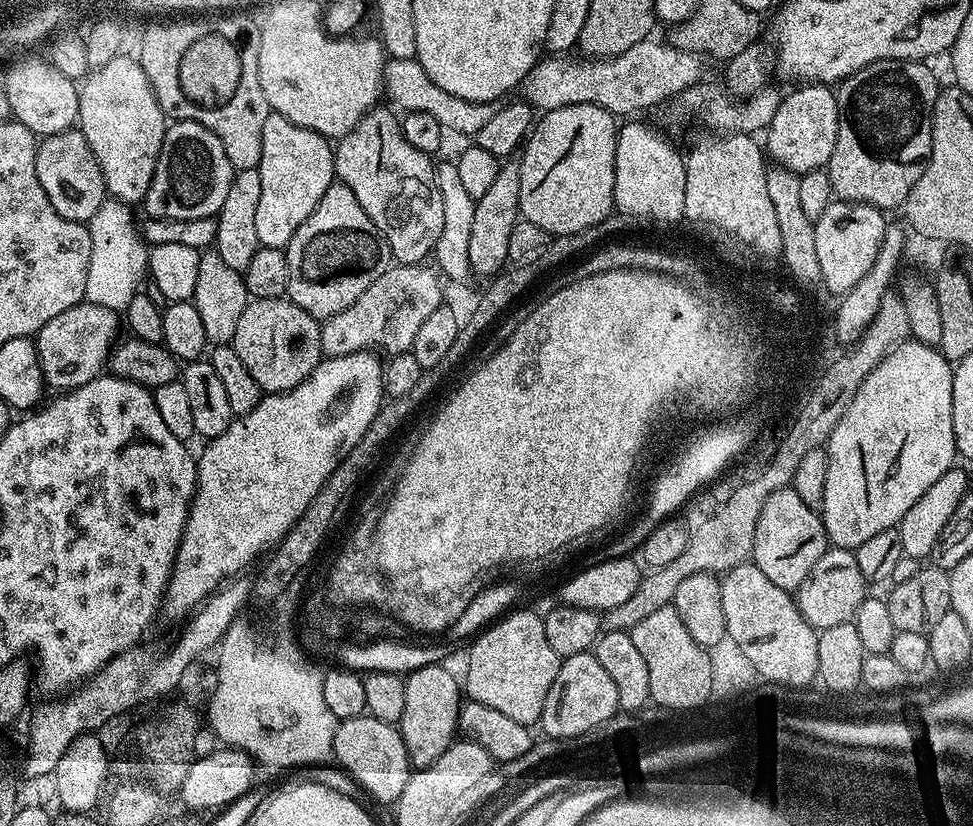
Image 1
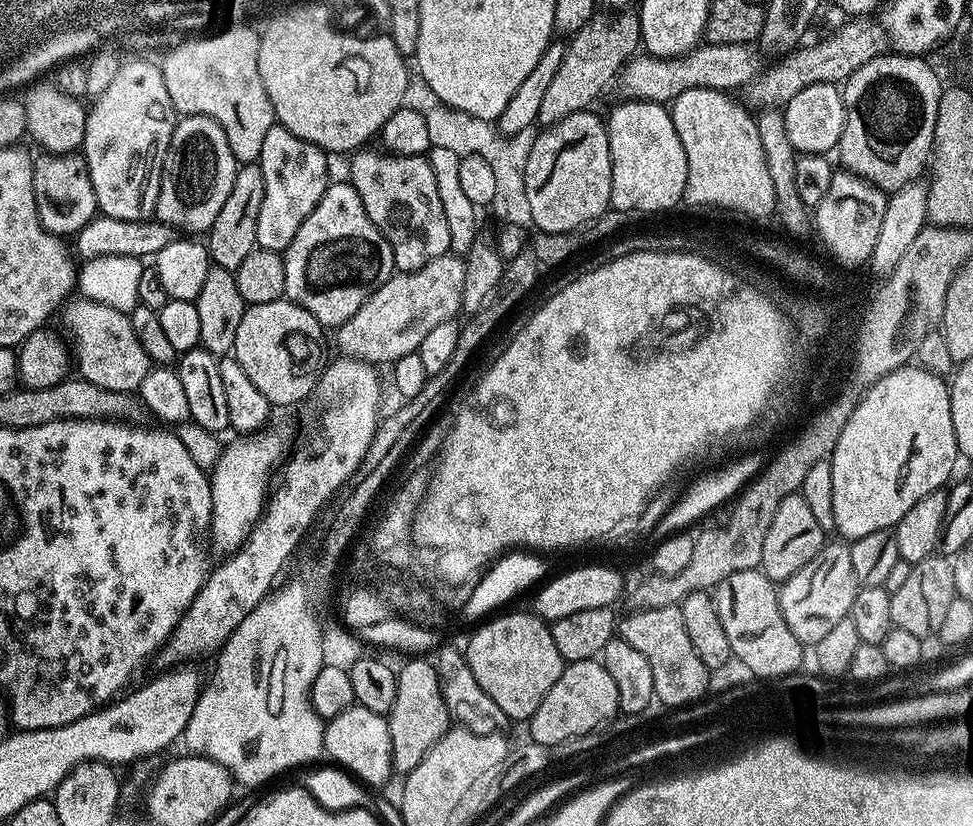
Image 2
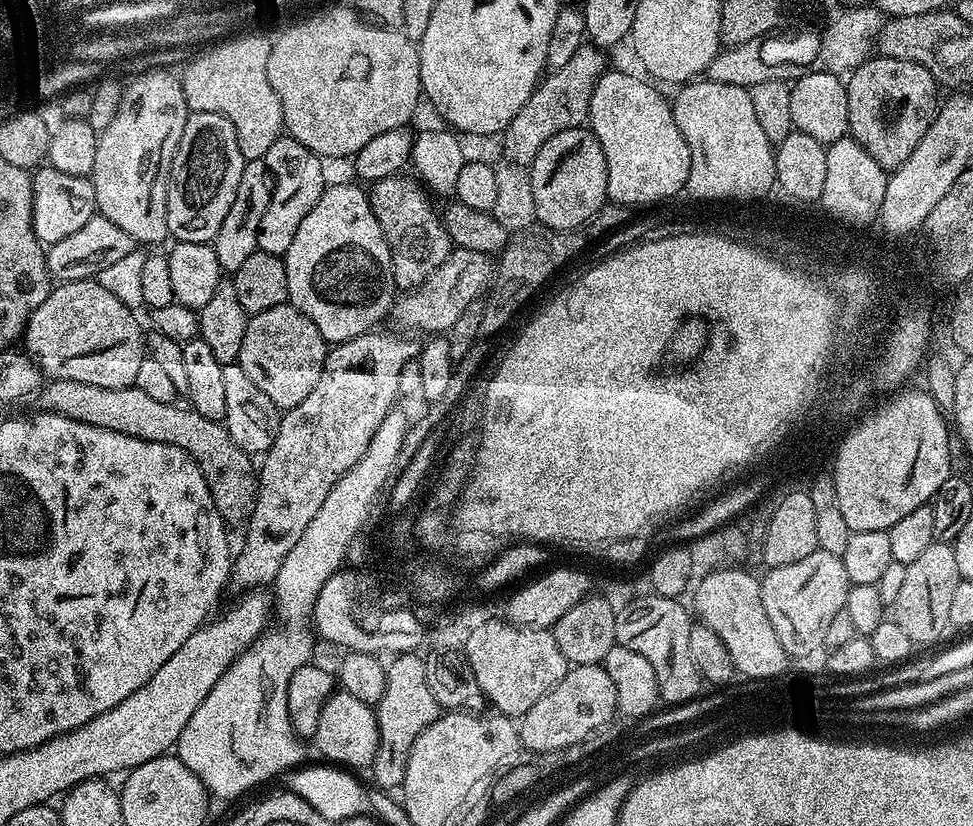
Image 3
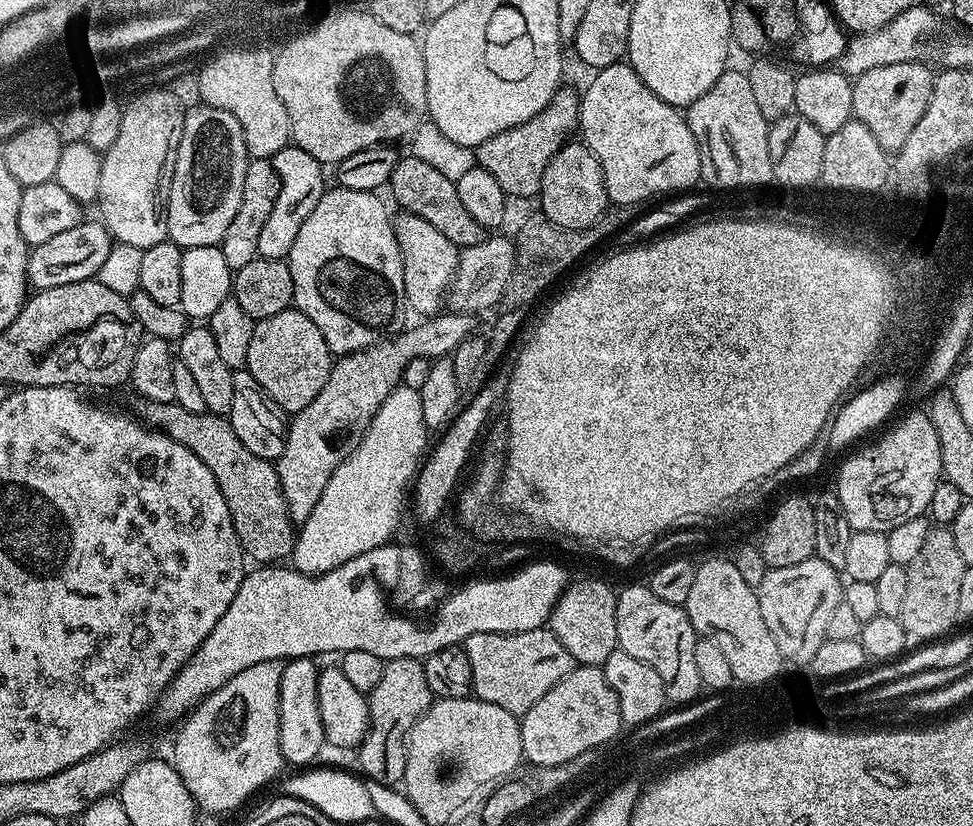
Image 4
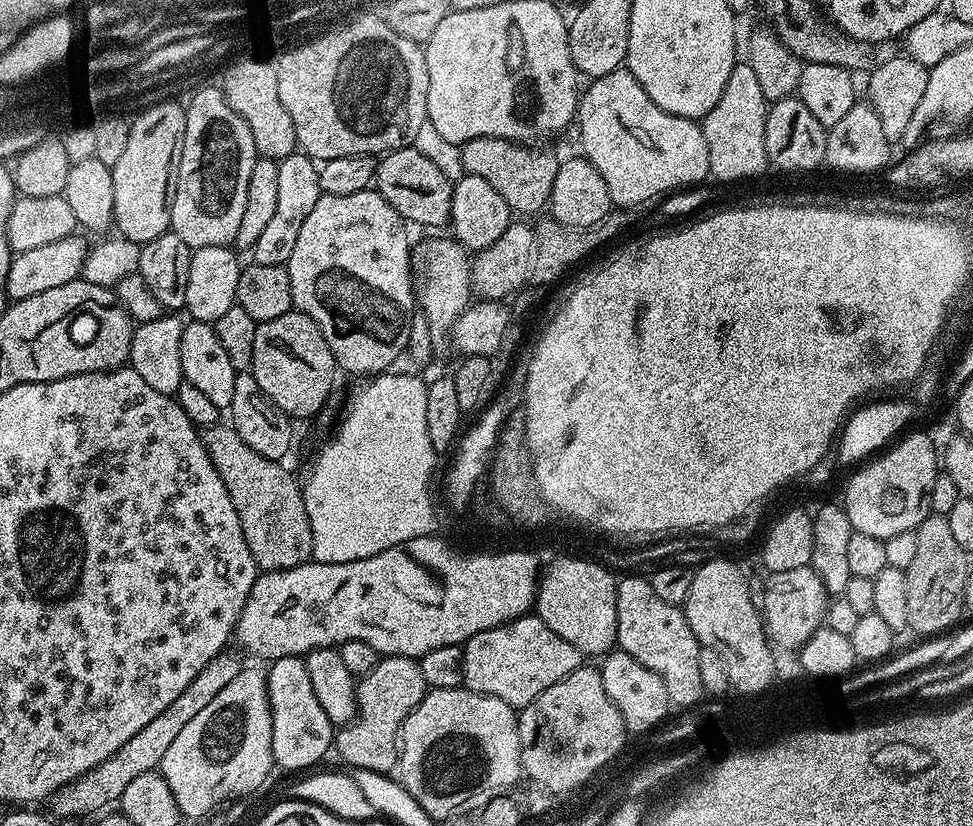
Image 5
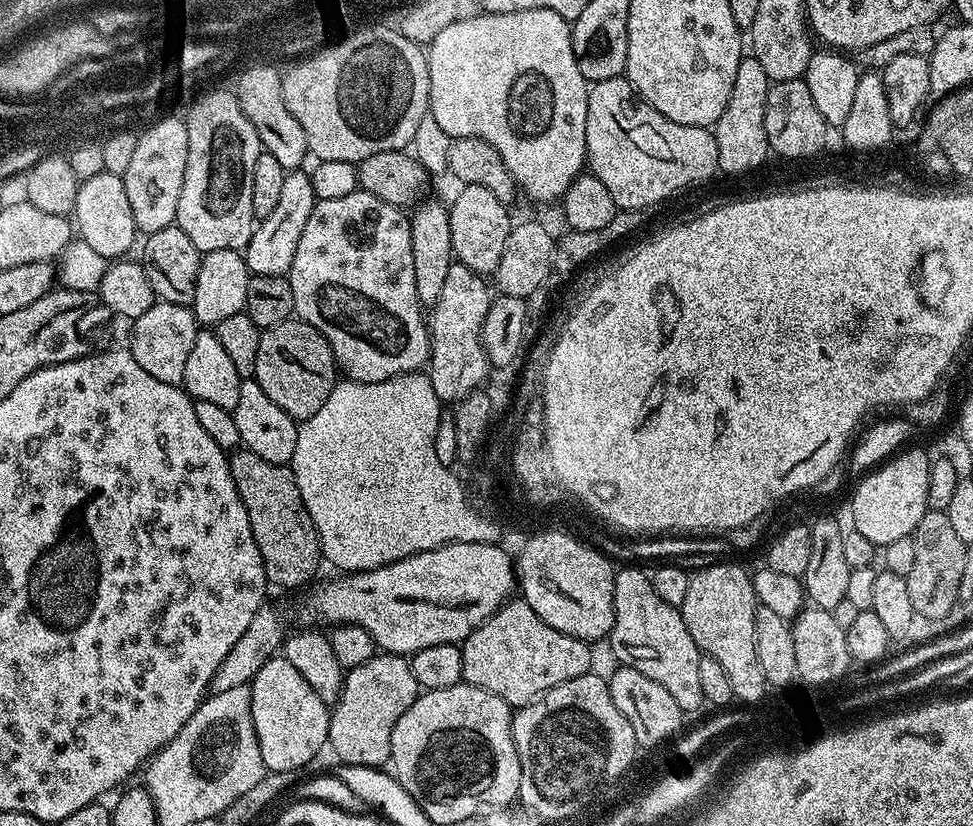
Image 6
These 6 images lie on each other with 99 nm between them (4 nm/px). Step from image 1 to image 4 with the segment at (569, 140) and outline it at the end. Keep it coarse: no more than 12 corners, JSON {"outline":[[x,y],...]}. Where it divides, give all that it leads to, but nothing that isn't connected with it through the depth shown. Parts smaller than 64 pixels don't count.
{"outline":[[565,143],[542,174],[538,208],[566,230],[610,201],[598,158]]}

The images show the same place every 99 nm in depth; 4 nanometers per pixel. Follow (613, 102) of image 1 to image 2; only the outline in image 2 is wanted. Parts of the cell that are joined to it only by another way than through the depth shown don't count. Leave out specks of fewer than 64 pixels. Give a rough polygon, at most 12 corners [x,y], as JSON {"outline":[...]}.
{"outline":[[701,43],[684,56],[637,55],[620,96],[671,102],[731,93],[762,71],[752,44]]}

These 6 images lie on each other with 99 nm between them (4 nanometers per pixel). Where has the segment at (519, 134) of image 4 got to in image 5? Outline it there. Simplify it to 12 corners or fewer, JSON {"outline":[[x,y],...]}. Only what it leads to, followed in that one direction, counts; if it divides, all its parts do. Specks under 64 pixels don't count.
{"outline":[[489,136],[460,145],[465,173],[516,214],[549,207],[561,161]]}

